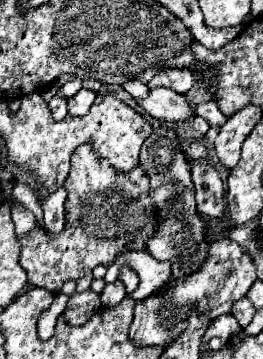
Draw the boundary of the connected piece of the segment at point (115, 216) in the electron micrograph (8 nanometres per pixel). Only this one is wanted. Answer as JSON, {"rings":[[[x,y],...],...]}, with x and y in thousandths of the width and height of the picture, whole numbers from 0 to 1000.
{"rings":[[[312,401],[281,435],[266,485],[251,496],[251,635],[228,652],[175,646],[160,624],[137,624],[122,646],[76,657],[76,735],[106,763],[106,797],[175,802],[198,819],[228,819],[243,786],[297,780],[319,769],[350,769],[350,752],[380,735],[418,741],[441,713],[502,696],[555,696],[555,674],[586,657],[608,607],[586,563],[570,557],[570,496],[548,468],[517,462],[502,479],[433,479],[426,462],[403,457],[395,440],[365,435],[342,401]]]}

